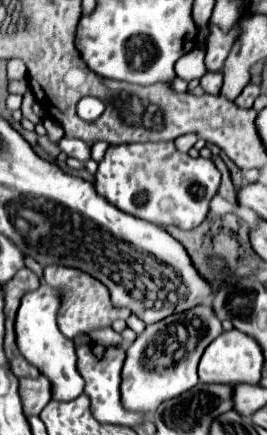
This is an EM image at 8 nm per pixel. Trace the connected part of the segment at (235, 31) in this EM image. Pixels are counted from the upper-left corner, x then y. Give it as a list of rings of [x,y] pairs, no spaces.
[[[209,24],[211,36],[207,40],[207,56],[205,56],[205,66],[209,72],[219,72],[223,68],[223,62],[233,46],[233,42],[239,36],[239,26],[235,24],[229,34],[223,34],[215,24]]]

